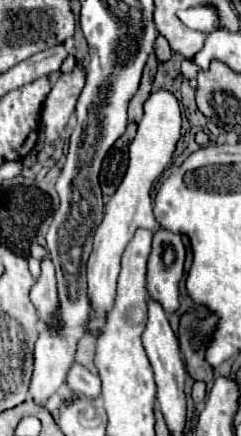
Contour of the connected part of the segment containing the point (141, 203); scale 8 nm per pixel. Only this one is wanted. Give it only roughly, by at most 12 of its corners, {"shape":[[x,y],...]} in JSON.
{"shape":[[178,98],[144,102],[126,174],[104,208],[88,260],[100,332],[120,256],[138,228],[160,228],[150,190],[182,130]]}

